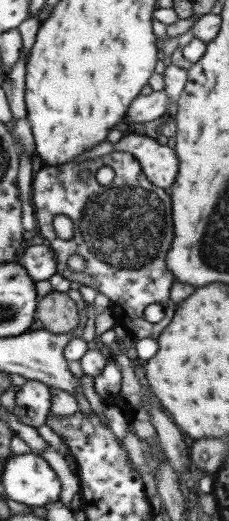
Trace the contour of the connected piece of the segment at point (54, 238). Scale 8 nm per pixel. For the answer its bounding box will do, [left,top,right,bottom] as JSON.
[31,151,177,340]

